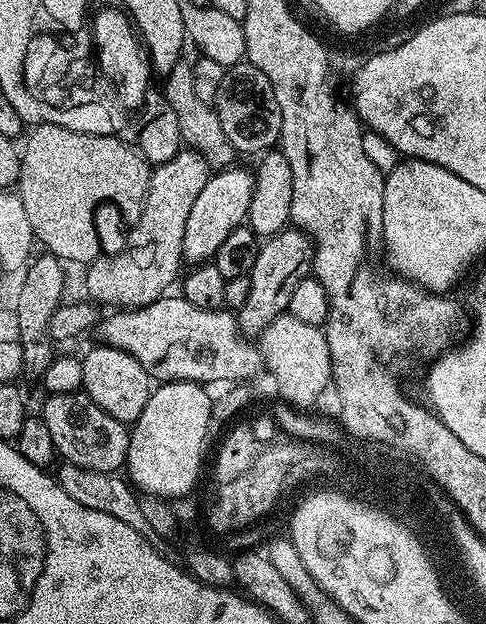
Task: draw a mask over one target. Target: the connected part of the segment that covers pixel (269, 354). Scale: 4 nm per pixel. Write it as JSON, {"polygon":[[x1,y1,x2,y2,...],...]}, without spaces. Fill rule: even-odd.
{"polygon":[[289,312,276,316,256,338,258,351,262,354,265,373,274,377,281,401,304,411,309,411,318,402,318,397,332,386,332,367,328,340,323,327,304,324]]}

